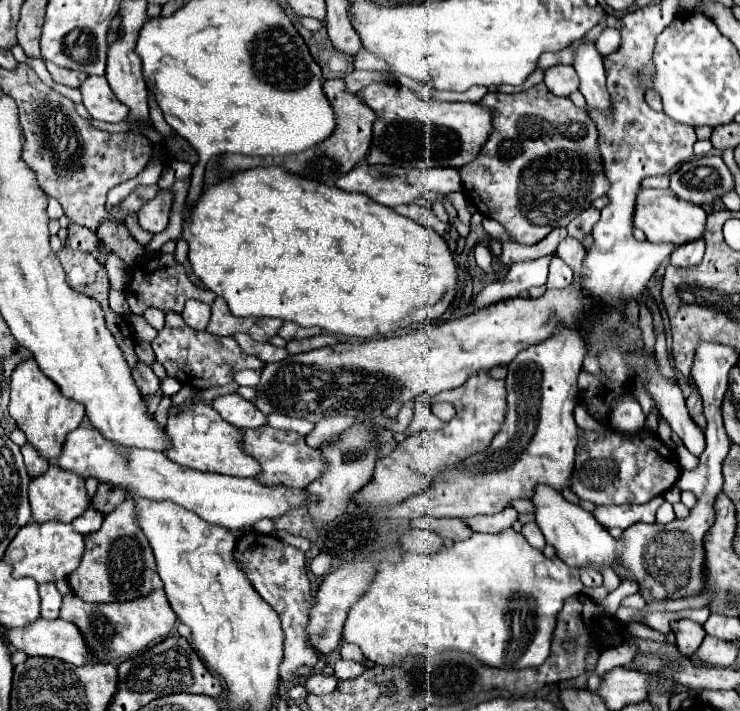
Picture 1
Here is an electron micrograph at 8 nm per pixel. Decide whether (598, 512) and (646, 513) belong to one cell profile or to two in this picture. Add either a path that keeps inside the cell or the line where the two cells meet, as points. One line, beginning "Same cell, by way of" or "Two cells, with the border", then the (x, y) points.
Same cell, by way of (635, 517), (642, 510)

